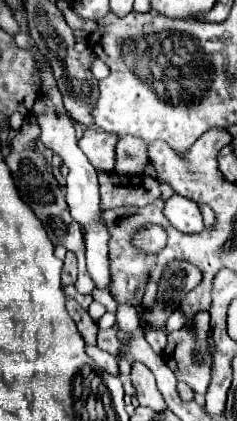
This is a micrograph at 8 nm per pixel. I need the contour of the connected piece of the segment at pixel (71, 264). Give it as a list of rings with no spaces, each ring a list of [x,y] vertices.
[[[73,254],[65,256],[65,266],[63,266],[61,279],[62,288],[64,289],[69,284],[75,284],[78,277],[78,263],[77,258]]]

